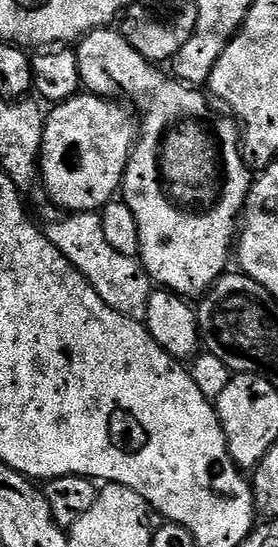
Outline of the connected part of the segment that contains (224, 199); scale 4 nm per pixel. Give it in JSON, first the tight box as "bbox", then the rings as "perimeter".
{"bbox":[75,28,254,296],"perimeter":[[[101,28],[92,30],[83,38],[79,39],[75,47],[78,68],[80,69],[80,80],[83,89],[89,94],[98,94],[101,98],[109,100],[123,100],[125,103],[133,102],[140,109],[141,118],[138,118],[138,137],[135,146],[132,148],[132,155],[128,161],[128,167],[124,173],[122,183],[122,201],[134,212],[134,220],[138,220],[138,236],[140,237],[140,261],[144,264],[144,270],[151,276],[153,283],[157,287],[171,291],[173,294],[189,296],[188,294],[203,295],[212,289],[212,285],[221,278],[229,269],[228,261],[234,258],[234,243],[238,238],[238,223],[244,213],[244,204],[248,200],[248,191],[252,188],[254,181],[250,173],[250,167],[244,161],[242,149],[242,130],[231,117],[219,118],[216,114],[208,111],[210,98],[203,89],[189,88],[175,77],[167,78],[164,74],[159,74],[157,67],[153,63],[147,62],[138,51],[135,50],[123,33],[116,28]]]}

